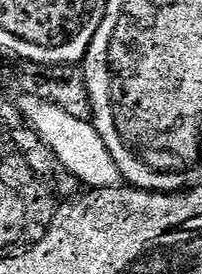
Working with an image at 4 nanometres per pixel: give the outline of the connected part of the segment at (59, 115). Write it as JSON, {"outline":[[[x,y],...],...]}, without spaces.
{"outline":[[[27,96],[20,101],[18,107],[23,113],[26,125],[39,134],[40,140],[61,160],[61,164],[84,187],[92,190],[113,188],[124,181],[123,174],[117,168],[109,148],[105,148],[105,140],[96,132],[88,119],[69,116],[65,108],[57,108],[57,104],[46,102],[44,98]]]}

